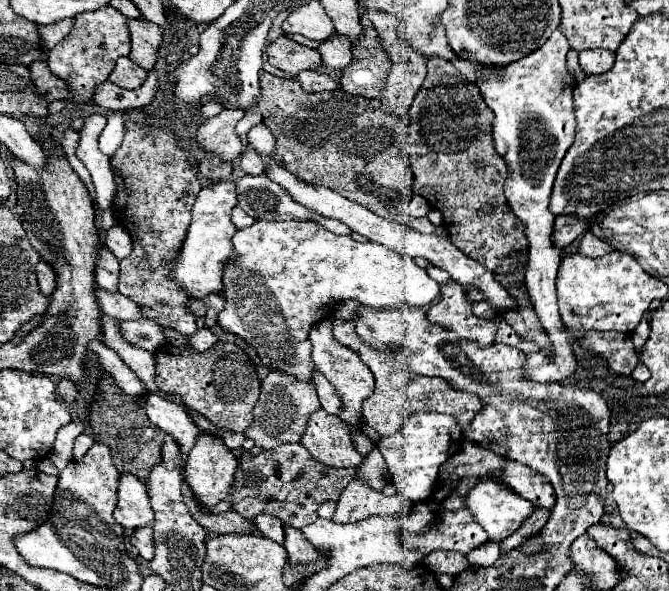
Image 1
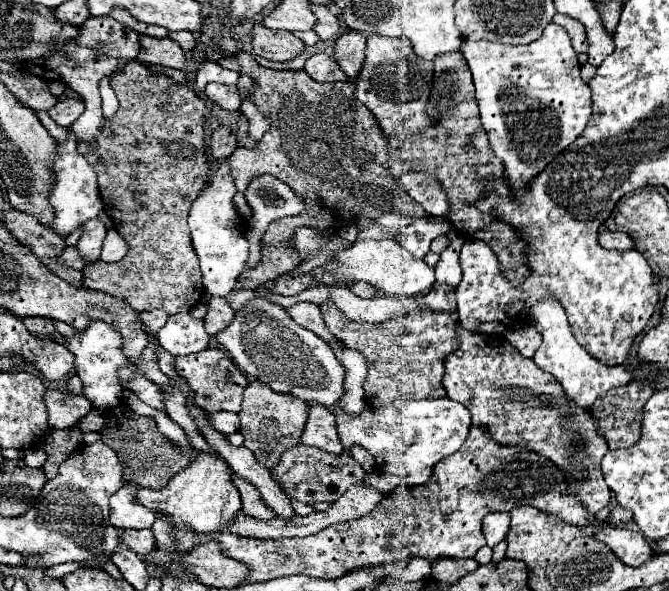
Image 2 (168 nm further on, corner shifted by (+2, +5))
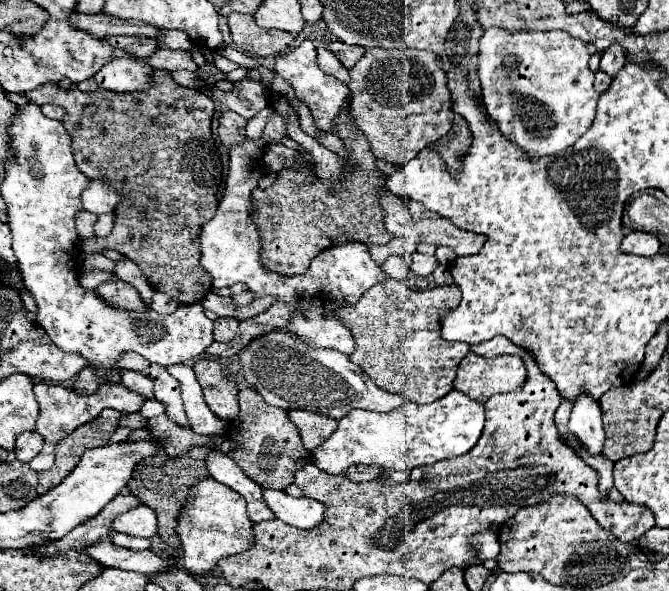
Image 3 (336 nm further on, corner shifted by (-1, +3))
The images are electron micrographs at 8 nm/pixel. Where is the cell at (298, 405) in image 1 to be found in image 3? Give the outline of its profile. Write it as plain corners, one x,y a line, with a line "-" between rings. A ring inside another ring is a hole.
252,388
240,390
238,400
240,400
240,414
228,424
228,432
226,432
226,438
236,440
238,446
226,456
230,456
242,468
242,472
258,486
284,490
294,482
296,470
304,468
310,462
308,460
310,454
302,446
296,426
288,420
286,410
268,406
262,400
262,396

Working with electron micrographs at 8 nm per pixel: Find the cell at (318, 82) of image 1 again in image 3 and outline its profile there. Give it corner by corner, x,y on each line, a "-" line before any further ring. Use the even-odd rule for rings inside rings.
322,46
318,48
318,64
320,64
320,70
324,70
324,72
336,76
336,78
340,78
340,82
344,82
344,84
350,84
348,70
340,64
340,60
330,50
326,50

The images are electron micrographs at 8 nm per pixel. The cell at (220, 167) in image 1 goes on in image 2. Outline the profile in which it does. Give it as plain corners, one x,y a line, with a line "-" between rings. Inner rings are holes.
219,126
213,136
211,136
211,154
215,160
223,160
227,158
237,146
237,140
235,136
229,132
229,128
225,126

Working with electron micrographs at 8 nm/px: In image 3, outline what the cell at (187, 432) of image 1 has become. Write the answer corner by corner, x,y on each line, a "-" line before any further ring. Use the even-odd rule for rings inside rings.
120,370
120,382
126,388
132,388
134,392
142,392
148,398
154,398
154,390
152,390
152,380
140,372
134,370

